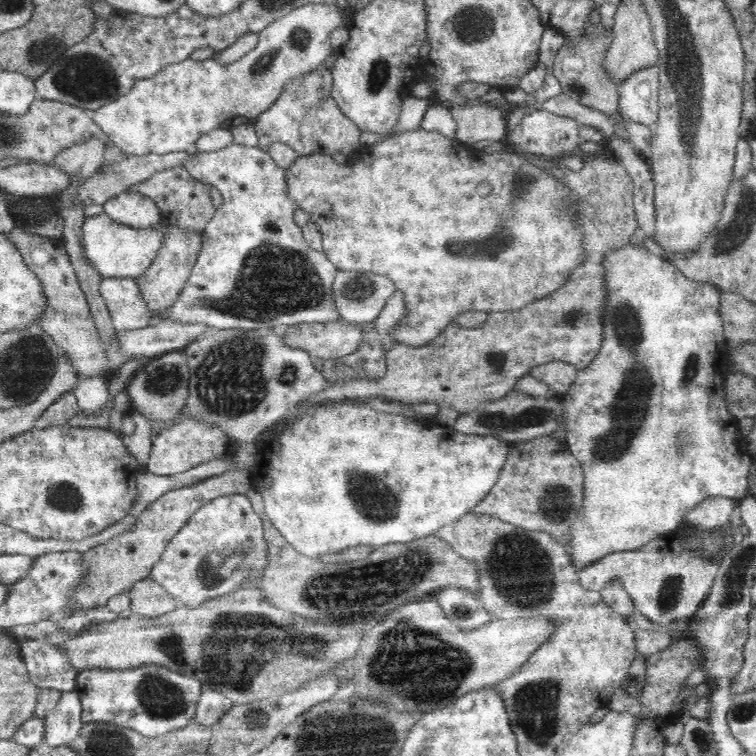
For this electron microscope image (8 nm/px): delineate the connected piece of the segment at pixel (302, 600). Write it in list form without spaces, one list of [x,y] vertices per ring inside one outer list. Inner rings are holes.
[[[266,513],[260,515],[267,542],[267,561],[264,563],[263,576],[255,580],[256,587],[261,589],[262,594],[276,608],[284,608],[290,613],[316,620],[316,623],[328,624],[336,629],[350,627],[350,629],[360,631],[366,622],[374,620],[376,616],[382,618],[388,612],[409,604],[412,600],[433,597],[434,593],[442,587],[461,587],[475,596],[480,592],[480,575],[478,575],[476,563],[458,555],[446,540],[442,540],[436,535],[413,540],[411,543],[380,546],[364,560],[330,564],[322,562],[319,557],[310,558],[300,554],[291,544],[286,542]]]

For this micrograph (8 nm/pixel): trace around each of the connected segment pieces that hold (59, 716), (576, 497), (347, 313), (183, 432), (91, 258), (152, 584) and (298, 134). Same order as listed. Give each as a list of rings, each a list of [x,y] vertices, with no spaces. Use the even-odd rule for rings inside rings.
[[[75,690],[62,692],[58,704],[44,718],[44,743],[57,748],[76,740],[83,726],[82,711],[81,700]]]
[[[553,435],[540,436],[530,441],[510,443],[506,462],[500,470],[500,476],[498,476],[496,484],[484,496],[484,500],[480,500],[476,504],[473,513],[478,516],[487,514],[524,530],[547,532],[552,535],[556,542],[566,546],[572,540],[570,526],[576,522],[576,518],[582,512],[583,484],[584,473],[581,462],[571,453],[566,443],[555,440]]]
[[[340,270],[332,284],[336,312],[354,325],[374,322],[396,290],[390,277],[373,272]]]
[[[188,417],[178,419],[158,433],[156,440],[150,443],[150,451],[146,470],[158,476],[172,476],[180,472],[188,472],[196,465],[214,460],[224,459],[224,454],[230,440],[220,427],[208,423],[204,419]]]
[[[100,213],[86,218],[82,224],[81,238],[84,241],[85,259],[102,278],[106,277],[128,277],[138,278],[142,276],[153,261],[158,257],[162,248],[164,236],[166,236],[168,225],[160,223],[157,227],[132,228],[128,225],[117,223],[106,213]]]
[[[151,577],[136,581],[129,593],[132,613],[142,617],[155,618],[178,608],[176,599]]]
[[[324,63],[316,70],[284,84],[282,95],[252,123],[259,137],[258,148],[267,151],[274,142],[282,142],[298,155],[327,153],[333,156],[340,152],[345,154],[349,161],[357,159],[359,150],[363,148],[359,144],[361,131],[332,98],[332,87],[332,71]]]

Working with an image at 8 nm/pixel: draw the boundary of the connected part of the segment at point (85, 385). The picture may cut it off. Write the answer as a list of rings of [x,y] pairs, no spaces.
[[[92,376],[73,389],[74,398],[78,400],[80,416],[94,416],[108,406],[108,378]]]

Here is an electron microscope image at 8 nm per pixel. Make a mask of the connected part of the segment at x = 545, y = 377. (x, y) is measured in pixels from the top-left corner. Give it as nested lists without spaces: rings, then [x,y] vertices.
[[[553,360],[531,368],[529,373],[534,378],[545,382],[550,387],[554,396],[560,398],[574,384],[578,371],[578,368],[570,363]]]

